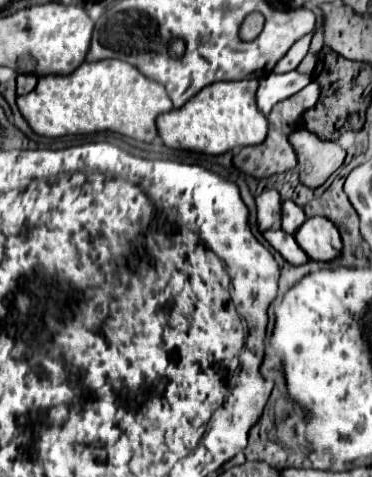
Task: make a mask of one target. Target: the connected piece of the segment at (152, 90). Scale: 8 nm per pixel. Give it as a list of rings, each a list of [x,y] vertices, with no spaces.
[[[99,60],[83,62],[67,76],[39,78],[33,92],[17,96],[17,108],[39,136],[59,138],[67,134],[117,132],[139,142],[153,142],[157,136],[157,114],[173,110],[173,104],[165,88],[145,78],[135,66],[123,60]]]

